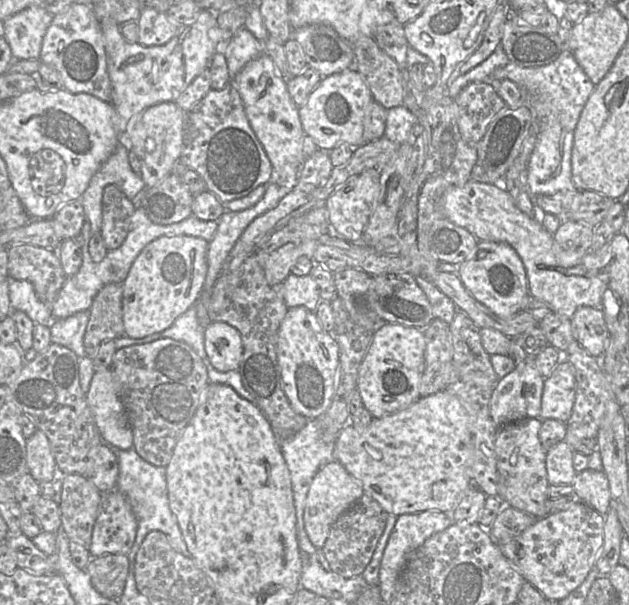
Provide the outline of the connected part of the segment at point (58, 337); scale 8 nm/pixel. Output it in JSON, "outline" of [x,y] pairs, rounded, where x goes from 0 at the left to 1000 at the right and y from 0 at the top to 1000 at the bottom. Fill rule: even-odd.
{"outline":[[[140,512],[122,516],[107,526],[84,527],[79,540],[81,567],[114,579],[126,592],[137,588],[134,554],[141,531]]]}

